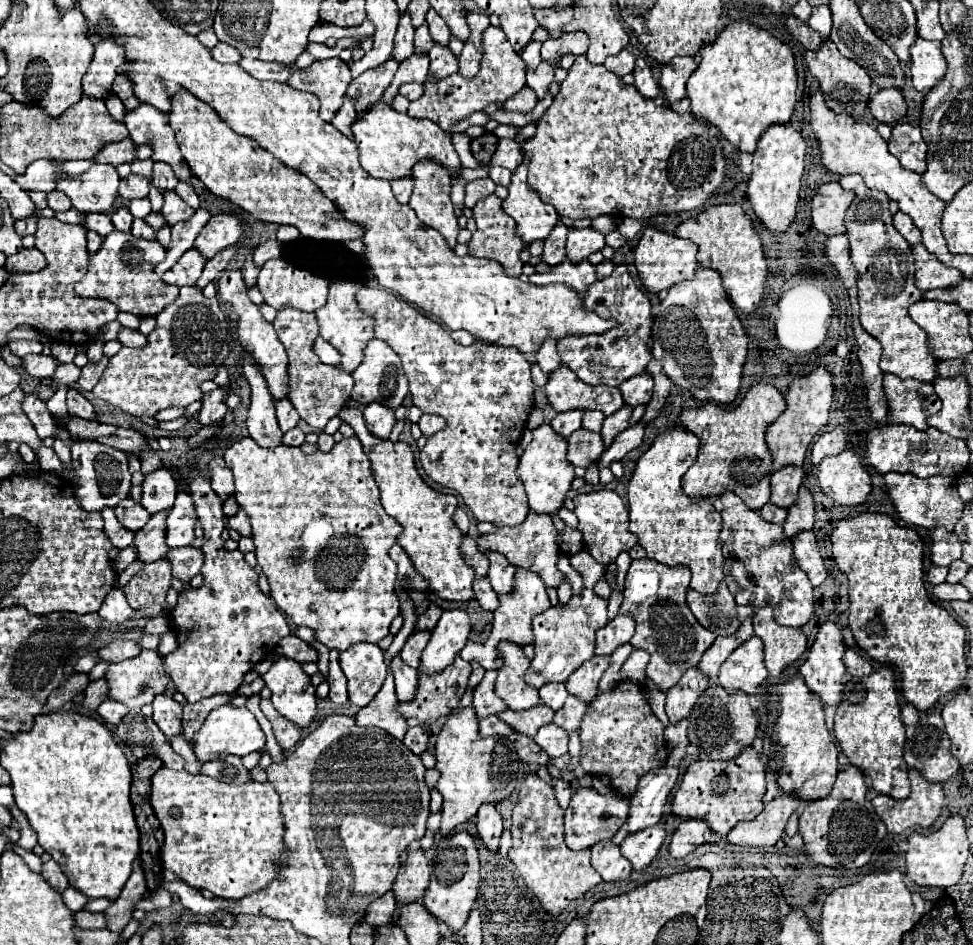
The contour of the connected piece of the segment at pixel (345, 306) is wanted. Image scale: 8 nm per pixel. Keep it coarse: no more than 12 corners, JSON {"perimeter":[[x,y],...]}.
{"perimeter":[[356,279],[330,281],[316,311],[320,335],[342,353],[350,373],[374,337],[360,311]]}

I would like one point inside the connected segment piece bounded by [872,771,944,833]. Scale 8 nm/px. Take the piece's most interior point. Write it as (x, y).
(922, 808)

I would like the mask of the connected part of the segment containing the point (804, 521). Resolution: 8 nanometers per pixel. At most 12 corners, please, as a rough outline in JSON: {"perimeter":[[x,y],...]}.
{"perimeter":[[806,485],[788,507],[784,533],[814,527],[814,499]]}

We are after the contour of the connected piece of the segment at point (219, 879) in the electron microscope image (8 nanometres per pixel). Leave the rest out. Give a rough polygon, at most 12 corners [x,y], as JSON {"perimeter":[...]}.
{"perimeter":[[160,769],[160,863],[242,899],[286,855],[270,781]]}

